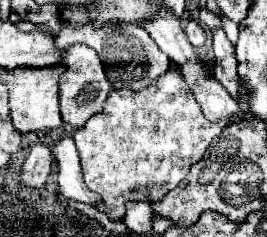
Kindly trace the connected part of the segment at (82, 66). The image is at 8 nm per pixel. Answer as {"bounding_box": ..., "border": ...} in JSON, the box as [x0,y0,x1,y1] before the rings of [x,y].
{"bounding_box":[59,45,111,127],"border":[[[71,45],[67,47],[67,53],[63,55],[61,65],[65,67],[65,73],[59,77],[59,103],[61,103],[61,115],[63,123],[71,127],[83,127],[89,117],[99,113],[103,109],[103,101],[111,93],[111,83],[105,75],[103,63],[97,57],[95,49],[87,45]]]}

